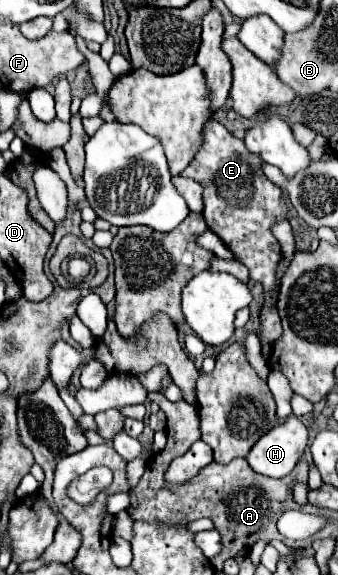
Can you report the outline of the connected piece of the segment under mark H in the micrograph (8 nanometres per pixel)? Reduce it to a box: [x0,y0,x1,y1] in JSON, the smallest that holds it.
[246,416,308,478]

